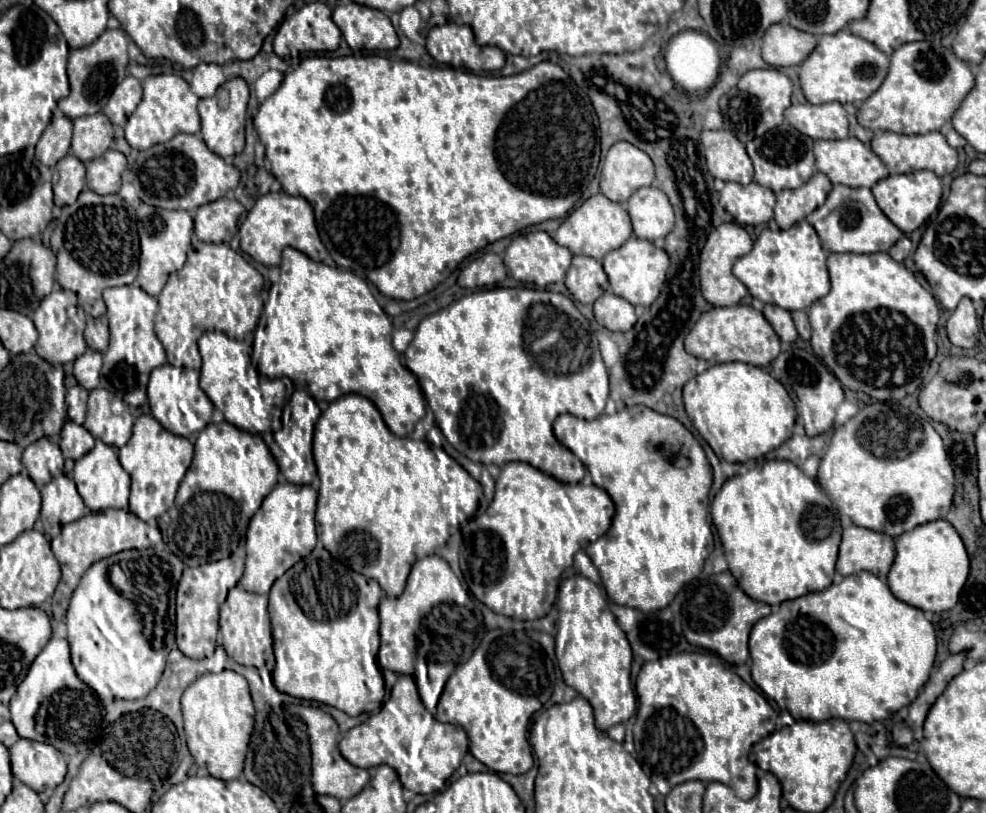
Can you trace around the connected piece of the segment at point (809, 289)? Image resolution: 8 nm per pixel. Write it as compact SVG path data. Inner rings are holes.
M803 219L787 231L763 229L755 241L749 255L735 261L735 277L743 281L749 293L763 303L779 305L787 311L809 309L817 299L829 293L829 273L827 273L827 253L823 251L817 231Z

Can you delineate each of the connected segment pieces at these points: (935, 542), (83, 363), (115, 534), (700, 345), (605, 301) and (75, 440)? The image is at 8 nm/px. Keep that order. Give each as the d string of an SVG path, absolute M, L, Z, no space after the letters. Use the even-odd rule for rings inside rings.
M945 519L917 525L895 541L895 549L897 555L889 571L891 593L921 611L939 613L953 609L969 575L969 555L955 527Z
M87 349L81 357L75 359L75 377L79 381L81 387L85 389L95 389L99 385L99 371L101 371L101 365L103 365L103 359L101 359L101 353L95 351L95 349Z
M105 509L99 513L89 513L71 525L63 525L61 549L52 549L63 569L63 583L71 589L77 587L81 575L99 559L115 555L125 549L147 549L151 541L147 539L147 523L125 509Z
M735 305L735 307L715 307L695 323L695 329L687 335L687 351L695 357L701 357L709 363L725 363L725 361L743 361L757 367L767 367L781 353L781 339L763 317L761 311L751 305Z
M611 291L595 301L595 319L609 331L629 331L637 323L635 307Z
M71 419L63 425L61 441L59 441L63 457L79 459L79 457L83 457L83 453L89 453L93 449L93 445L95 445L95 439L83 425L73 423Z

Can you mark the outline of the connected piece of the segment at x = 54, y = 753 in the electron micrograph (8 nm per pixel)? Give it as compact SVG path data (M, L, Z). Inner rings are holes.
M19 739L9 749L9 755L15 779L35 789L37 793L45 789L55 789L65 779L65 757L53 745Z

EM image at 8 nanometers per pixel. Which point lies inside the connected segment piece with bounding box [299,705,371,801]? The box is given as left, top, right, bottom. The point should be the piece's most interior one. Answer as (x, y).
(332, 774)

